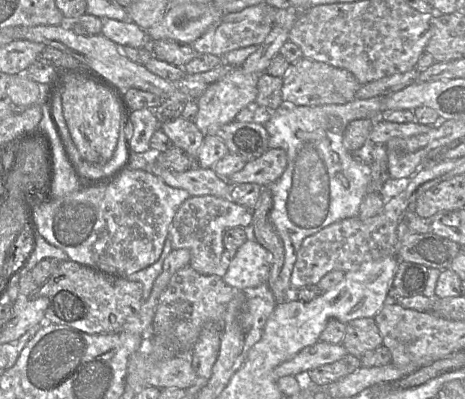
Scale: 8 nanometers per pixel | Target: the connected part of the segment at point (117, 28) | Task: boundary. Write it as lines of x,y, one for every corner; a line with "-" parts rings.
109,18
102,19
102,33
118,46
133,48
149,47
147,31
140,28
132,21
117,21

